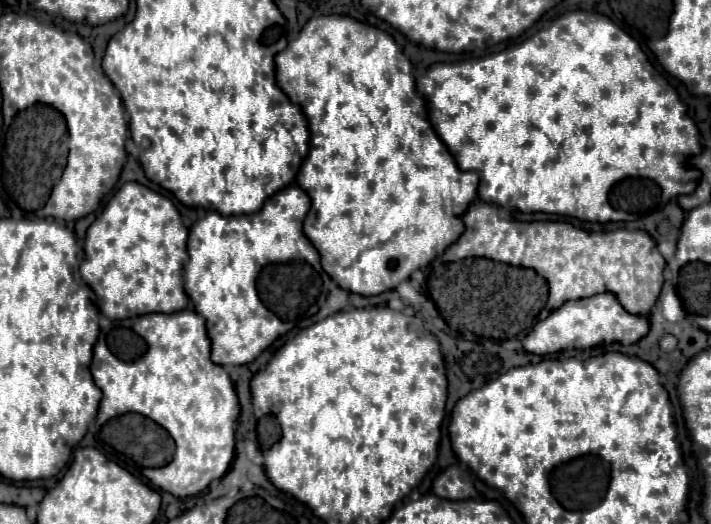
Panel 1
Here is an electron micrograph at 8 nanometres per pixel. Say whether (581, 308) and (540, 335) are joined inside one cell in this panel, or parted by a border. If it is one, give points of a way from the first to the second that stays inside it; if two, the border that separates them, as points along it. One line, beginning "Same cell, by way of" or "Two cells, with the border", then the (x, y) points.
Same cell, by way of (560, 321)

